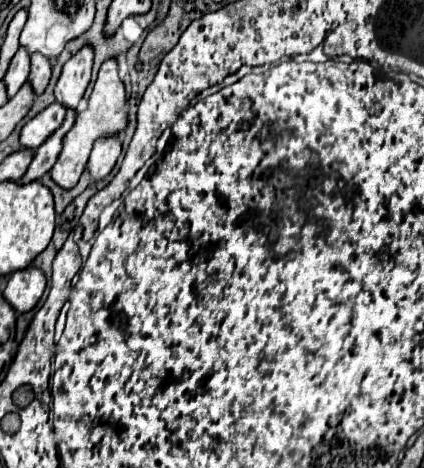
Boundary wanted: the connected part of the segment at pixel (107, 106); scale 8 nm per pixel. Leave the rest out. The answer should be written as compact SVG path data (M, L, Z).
M105 60L105 64L101 64L99 70L99 78L95 80L93 86L93 94L89 96L89 106L87 110L83 110L81 114L77 114L75 126L65 134L63 138L63 150L55 162L55 166L51 168L51 176L53 180L61 186L61 188L73 188L81 176L81 172L85 170L85 164L89 160L91 148L95 144L97 138L101 138L103 134L113 134L113 132L121 132L127 126L127 110L125 110L125 86L119 78L119 70L117 70L117 60Z

